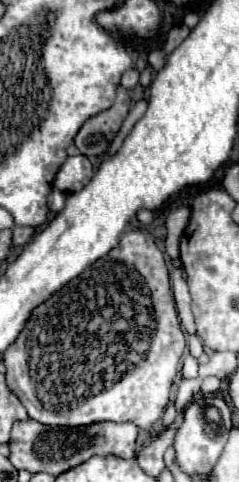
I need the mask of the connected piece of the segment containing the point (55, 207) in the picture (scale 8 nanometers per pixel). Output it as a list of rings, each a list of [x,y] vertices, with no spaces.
[[[53,189],[49,195],[49,209],[53,213],[59,213],[65,207],[65,193],[61,193],[59,189]]]

